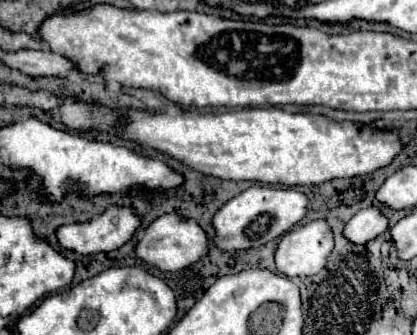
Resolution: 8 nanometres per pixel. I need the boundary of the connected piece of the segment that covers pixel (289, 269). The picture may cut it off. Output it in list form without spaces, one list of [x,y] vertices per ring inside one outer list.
[[[324,219],[288,231],[276,249],[276,267],[286,277],[316,275],[334,249],[334,235]]]

